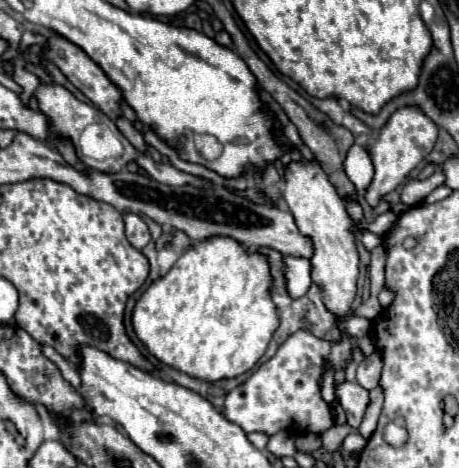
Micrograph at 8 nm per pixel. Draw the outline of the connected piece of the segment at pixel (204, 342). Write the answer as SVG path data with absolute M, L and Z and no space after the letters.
M212 237L212 239L202 241L198 247L186 251L164 277L158 277L156 281L152 281L152 285L142 293L142 297L136 301L134 311L132 311L132 327L138 335L138 339L146 345L146 349L158 361L162 361L164 365L170 365L172 369L178 369L190 377L196 377L200 381L220 381L220 379L238 377L238 375L250 371L256 365L256 361L264 355L264 351L278 327L278 311L270 299L270 267L268 267L266 257L258 255L258 253L252 253L252 255L246 253L244 247L240 247L240 243L236 243L232 237Z

